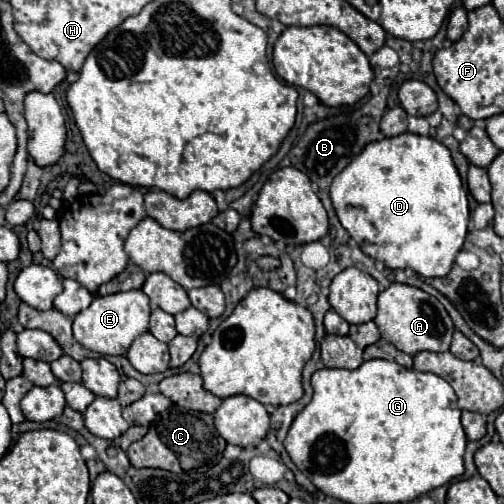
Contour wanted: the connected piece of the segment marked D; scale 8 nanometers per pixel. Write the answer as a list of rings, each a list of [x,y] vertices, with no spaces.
[[[401,133],[391,139],[369,143],[331,183],[331,201],[341,225],[355,235],[361,251],[389,269],[413,269],[421,277],[445,277],[463,247],[469,223],[467,191],[463,189],[451,153],[433,137]]]

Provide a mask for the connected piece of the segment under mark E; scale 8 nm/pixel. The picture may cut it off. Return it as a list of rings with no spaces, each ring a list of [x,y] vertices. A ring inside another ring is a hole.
[[[141,289],[93,297],[93,303],[73,317],[73,337],[83,347],[101,355],[125,355],[133,339],[149,329],[149,299]]]

